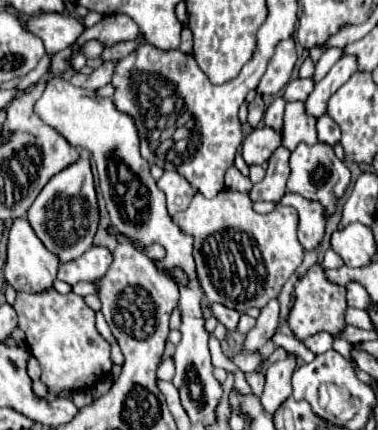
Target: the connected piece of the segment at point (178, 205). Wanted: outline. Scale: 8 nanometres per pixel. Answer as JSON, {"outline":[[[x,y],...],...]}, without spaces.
{"outline":[[[166,170],[162,174],[162,178],[158,180],[158,188],[166,194],[166,204],[168,204],[170,216],[186,210],[192,200],[192,194],[194,194],[194,190],[186,182],[186,178],[182,178],[178,172],[172,172],[172,170]]]}

